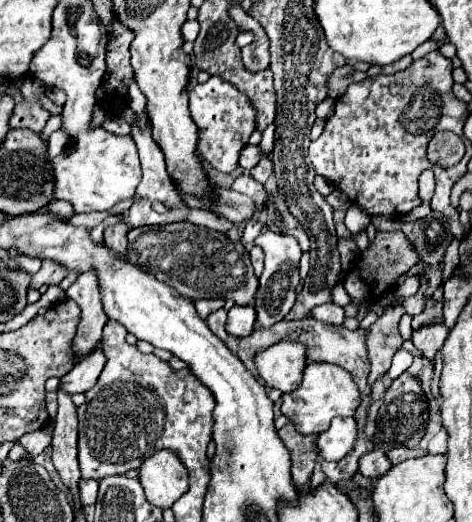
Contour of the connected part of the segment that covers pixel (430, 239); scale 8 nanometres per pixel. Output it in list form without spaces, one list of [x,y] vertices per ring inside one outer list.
[[[433,212],[433,216],[425,216],[415,222],[403,222],[393,218],[371,218],[371,224],[377,228],[377,232],[403,230],[403,234],[411,238],[411,244],[417,248],[419,258],[429,264],[425,270],[425,274],[429,276],[429,290],[427,290],[429,298],[441,284],[441,272],[437,270],[437,266],[453,240],[449,220],[441,212]]]

